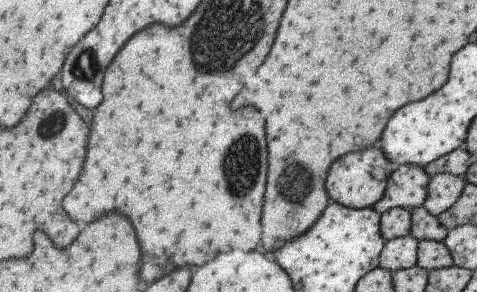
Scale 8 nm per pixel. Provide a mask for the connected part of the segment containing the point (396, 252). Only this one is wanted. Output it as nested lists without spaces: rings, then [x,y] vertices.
[[[409,235],[386,241],[379,256],[379,268],[394,272],[415,267],[418,241]]]

